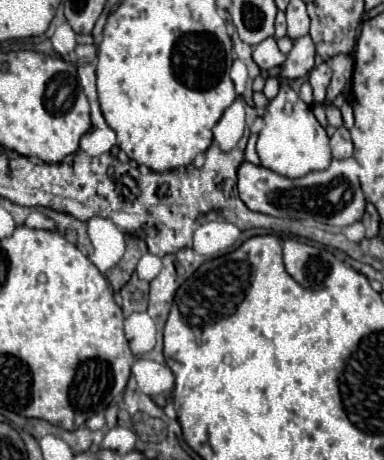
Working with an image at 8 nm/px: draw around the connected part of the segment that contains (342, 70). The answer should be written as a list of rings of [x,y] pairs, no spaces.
[[[340,55],[340,57],[332,57],[332,59],[328,61],[328,65],[330,65],[330,69],[332,69],[332,81],[330,81],[330,85],[328,85],[326,99],[324,99],[324,103],[322,103],[324,107],[328,107],[328,105],[342,93],[344,85],[346,85],[348,79],[352,77],[354,61],[352,61],[352,57]]]

